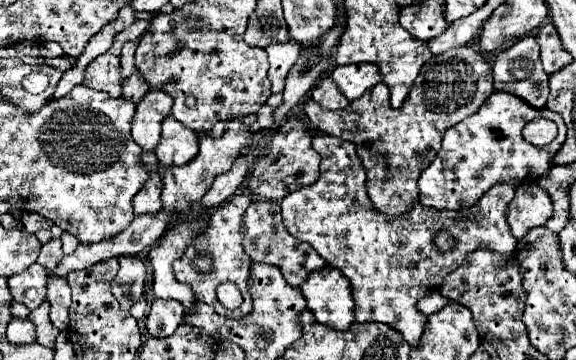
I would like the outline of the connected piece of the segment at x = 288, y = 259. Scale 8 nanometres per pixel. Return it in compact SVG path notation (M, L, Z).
M257 200L249 204L249 208L243 214L243 248L253 262L267 262L267 264L279 266L283 272L283 278L295 288L299 288L311 272L327 266L327 262L309 244L295 240L287 232L287 228L281 222L279 202Z

